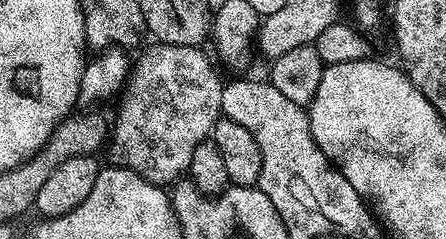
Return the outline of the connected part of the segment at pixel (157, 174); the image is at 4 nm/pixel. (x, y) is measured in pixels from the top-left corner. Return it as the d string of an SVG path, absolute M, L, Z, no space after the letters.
M152 43L149 49L139 50L140 58L130 65L128 82L118 98L120 106L116 109L116 126L111 126L110 137L116 140L118 148L124 152L123 164L133 169L142 179L151 185L171 186L187 174L190 158L198 143L209 140L212 128L222 116L222 91L225 82L216 74L213 58L203 52L203 48L194 45L171 45L170 43Z

